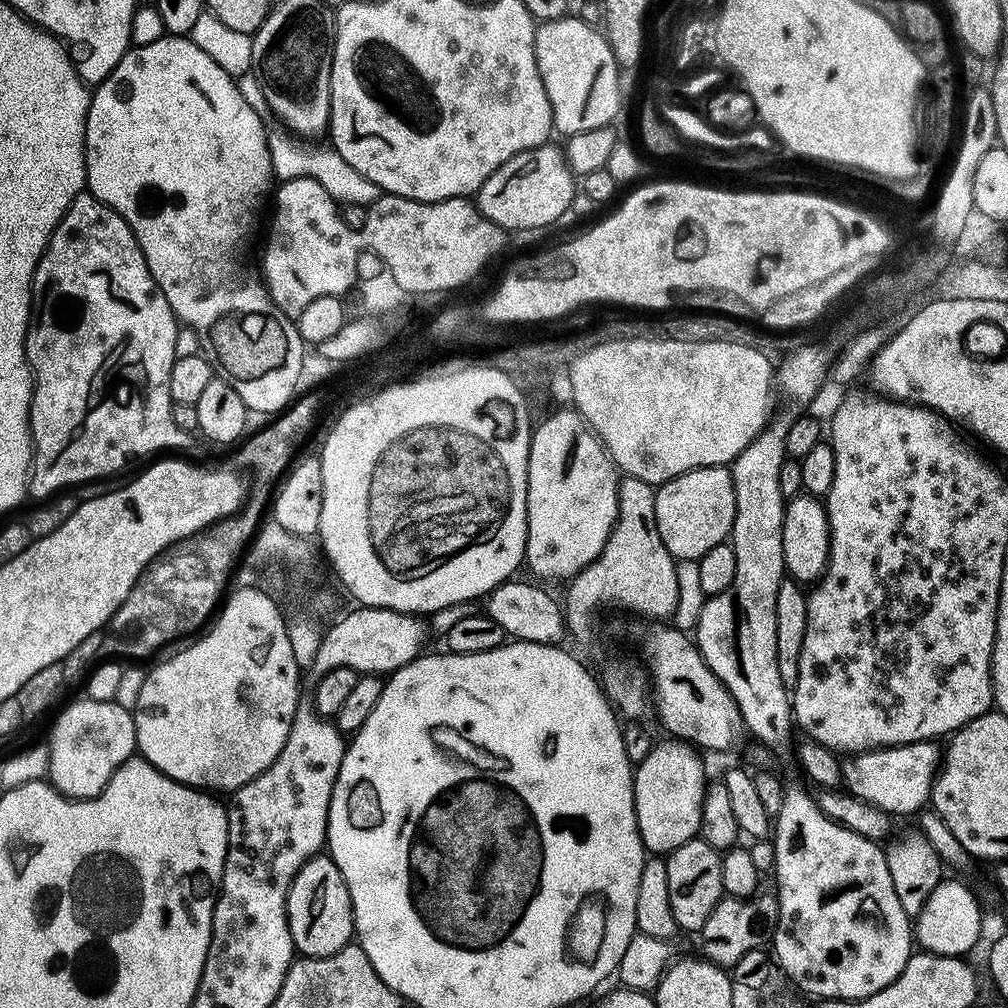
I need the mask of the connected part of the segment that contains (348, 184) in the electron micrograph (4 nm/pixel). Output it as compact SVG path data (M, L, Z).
M276 126L276 129L271 129L268 132L268 149L272 155L273 173L281 181L293 180L295 176L314 178L320 183L322 190L326 190L326 194L330 194L330 198L340 206L345 206L344 204L370 206L380 199L382 193L379 186L370 182L366 174L358 174L358 170L354 170L354 166L350 166L350 162L346 162L346 158L342 158L342 154L338 154L335 148L331 146L319 148L316 144L319 143L298 142L297 137L283 127Z

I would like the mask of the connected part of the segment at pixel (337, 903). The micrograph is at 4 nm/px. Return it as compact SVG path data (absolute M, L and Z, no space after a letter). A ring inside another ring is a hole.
M311 856L298 870L286 902L292 947L301 957L333 956L353 939L352 903L346 882L332 857Z

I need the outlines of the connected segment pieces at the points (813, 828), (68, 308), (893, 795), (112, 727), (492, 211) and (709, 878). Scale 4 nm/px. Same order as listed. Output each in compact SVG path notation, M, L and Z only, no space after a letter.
M789 787L784 794L781 810L774 816L774 837L776 836L776 888L774 895L780 904L780 917L776 923L776 935L772 937L771 947L776 948L774 960L780 968L801 988L812 996L820 996L824 1000L861 1000L870 994L878 994L886 986L902 974L906 962L914 954L914 928L906 910L902 910L902 902L898 902L898 894L894 894L894 881L890 879L890 866L886 866L886 852L877 841L868 840L862 834L850 830L845 824L831 820L816 804L816 797L810 791Z
M85 190L79 192L74 198L74 202L70 202L70 206L66 210L66 214L58 222L58 226L52 232L52 237L49 238L48 244L44 247L44 257L42 257L36 264L36 273L32 276L32 303L34 305L34 311L30 317L30 323L28 326L28 336L24 340L24 349L26 350L26 358L28 359L28 366L32 369L32 405L28 411L28 425L32 427L32 467L30 469L30 479L27 481L29 493L34 497L37 496L38 501L44 502L49 498L55 497L57 493L64 488L67 484L84 484L87 480L96 480L99 476L108 476L111 472L116 472L119 468L124 468L131 462L135 456L148 456L151 452L160 452L163 448L184 448L188 444L188 436L180 429L180 424L176 421L174 411L174 405L170 398L170 370L174 366L178 355L178 349L176 349L176 327L178 327L178 321L176 315L172 312L170 302L166 302L166 298L160 293L160 288L154 282L154 278L150 274L150 266L146 262L146 258L142 254L142 250L138 246L138 242L134 238L134 234L130 230L130 226L124 219L117 214L109 204L103 204L98 197L92 195L91 192Z
M919 740L913 744L896 744L893 748L873 748L871 752L849 755L842 764L843 787L893 818L919 813L931 801L932 786L942 767L942 748L938 745L931 740Z
M76 700L56 720L48 748L47 779L53 788L73 800L92 800L110 778L137 751L136 717L115 700Z
M549 142L537 148L527 148L522 154L514 154L514 158L502 162L502 166L498 166L475 193L474 203L480 209L480 215L499 228L517 228L520 232L554 223L571 206L576 192L578 196L577 177L569 170L563 151L554 144Z
M703 838L688 840L666 856L666 879L670 886L670 910L674 910L677 929L684 928L692 934L699 933L700 928L710 918L710 910L718 906L725 895L722 886L722 856Z

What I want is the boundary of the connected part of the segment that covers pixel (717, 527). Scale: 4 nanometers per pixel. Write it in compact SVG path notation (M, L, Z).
M724 466L695 468L656 488L658 534L662 534L666 550L676 560L699 560L706 550L725 543L732 535L735 509L732 474Z

